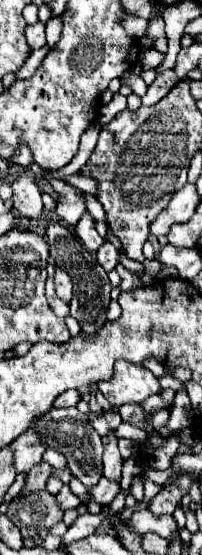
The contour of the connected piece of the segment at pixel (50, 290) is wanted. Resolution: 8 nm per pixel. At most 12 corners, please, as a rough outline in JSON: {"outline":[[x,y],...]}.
{"outline":[[47,281],[47,301],[57,317],[69,315],[69,305],[55,295],[53,281]]}

